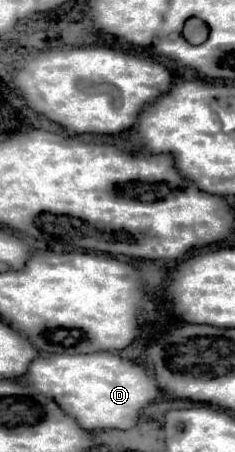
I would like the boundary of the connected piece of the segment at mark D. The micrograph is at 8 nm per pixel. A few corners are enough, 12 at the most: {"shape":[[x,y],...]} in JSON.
{"shape":[[113,353],[41,355],[25,375],[87,431],[131,429],[159,397]]}

